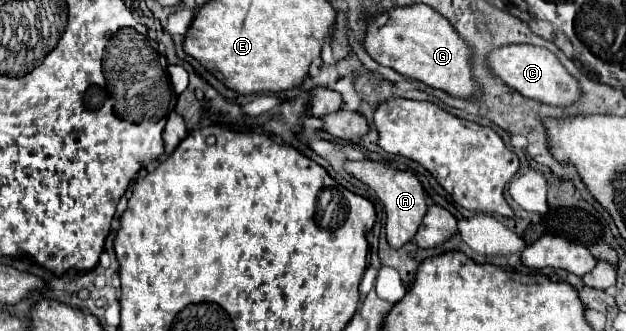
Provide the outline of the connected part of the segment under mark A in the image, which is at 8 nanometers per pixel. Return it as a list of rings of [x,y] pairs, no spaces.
[[[369,159],[367,161],[347,161],[345,169],[353,177],[357,177],[365,185],[369,185],[377,193],[377,197],[383,201],[383,207],[385,207],[385,213],[387,213],[385,229],[387,229],[389,245],[393,249],[401,249],[405,243],[413,241],[417,229],[421,227],[421,221],[423,221],[427,209],[431,207],[431,203],[429,203],[431,199],[429,199],[427,191],[423,189],[421,181],[407,171],[399,171],[399,169],[393,169],[389,165],[369,161]]]

